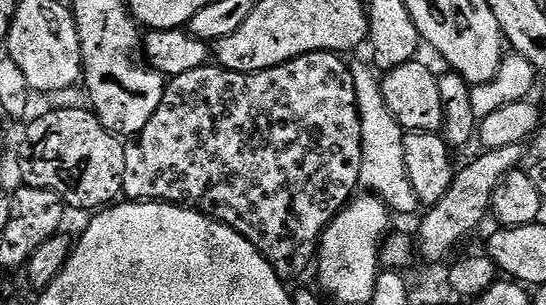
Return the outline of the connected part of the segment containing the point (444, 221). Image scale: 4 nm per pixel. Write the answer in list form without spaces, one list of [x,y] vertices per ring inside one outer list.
[[[522,145],[487,150],[468,167],[462,168],[455,174],[449,193],[438,204],[429,208],[420,225],[416,243],[419,254],[428,263],[440,263],[464,237],[468,236],[491,210],[493,194],[499,180],[513,172],[523,155],[525,148]]]

